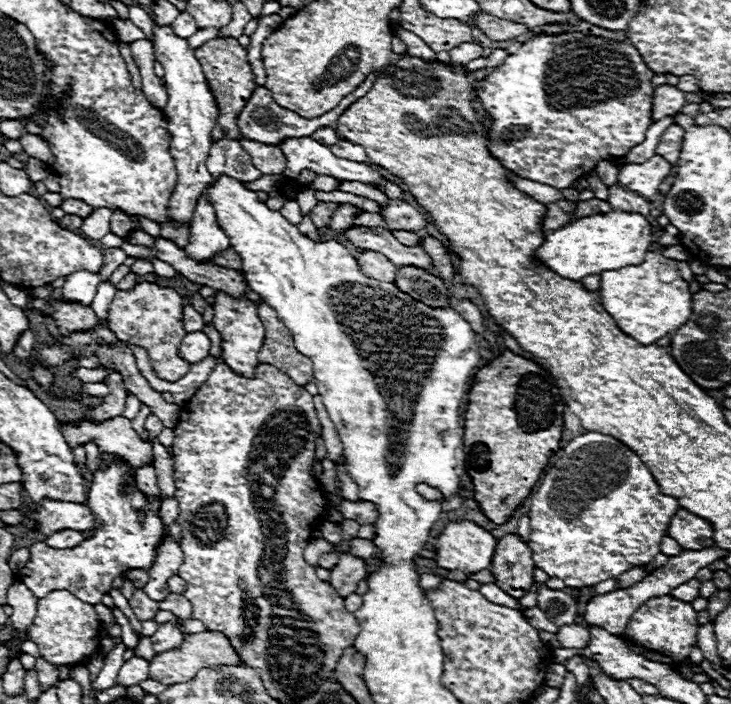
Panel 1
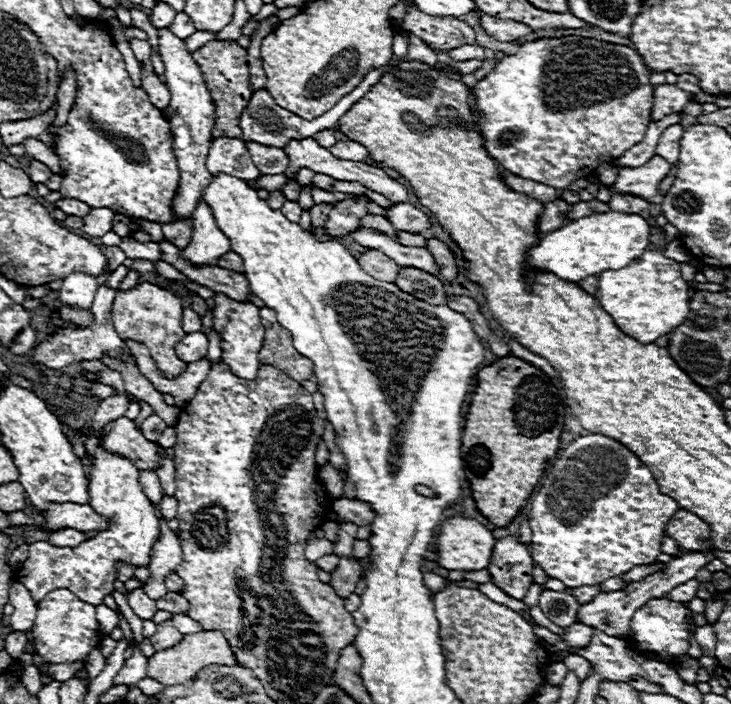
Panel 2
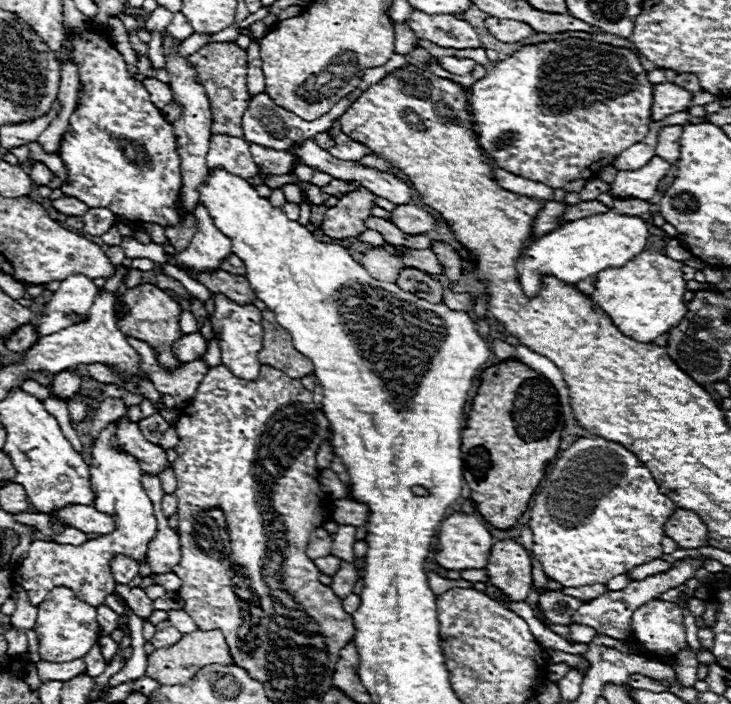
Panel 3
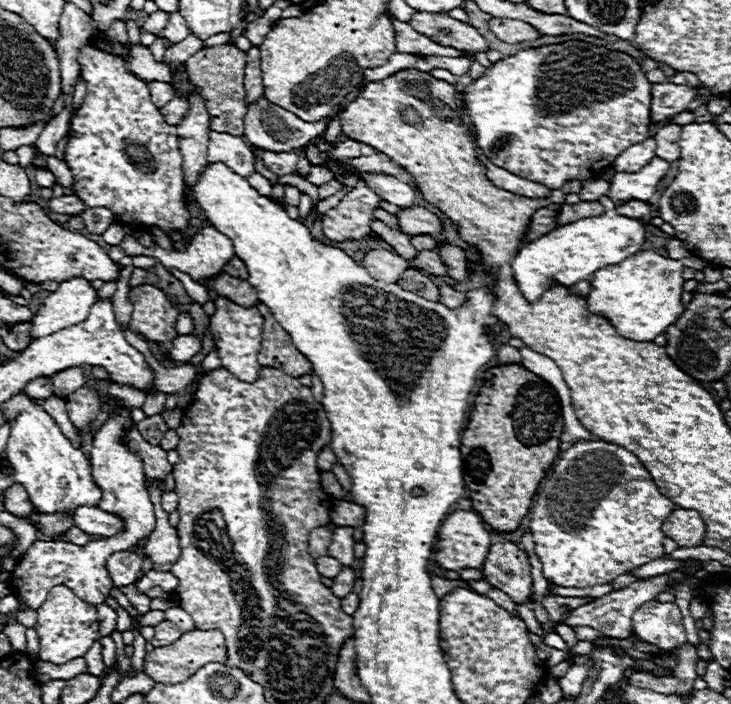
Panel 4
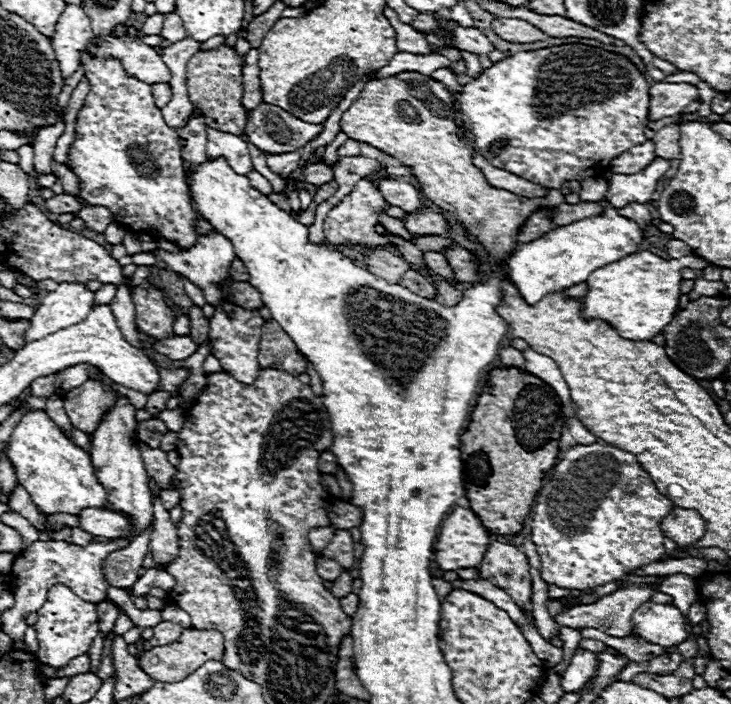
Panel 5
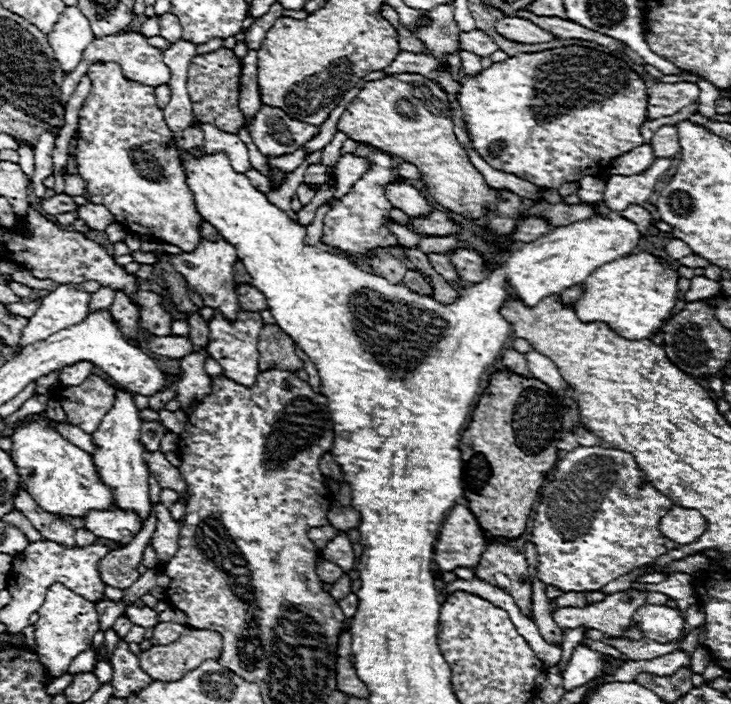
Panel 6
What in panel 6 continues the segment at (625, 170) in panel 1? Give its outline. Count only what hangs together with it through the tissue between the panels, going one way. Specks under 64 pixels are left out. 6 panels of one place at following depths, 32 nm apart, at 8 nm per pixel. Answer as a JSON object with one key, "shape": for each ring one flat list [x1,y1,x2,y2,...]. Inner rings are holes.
{"shape":[[654,160,654,164,634,176,610,176,606,180,606,192,604,192,604,204,610,210,622,212,628,204,644,204,650,194,654,192,654,186,658,178,670,168,670,160]]}

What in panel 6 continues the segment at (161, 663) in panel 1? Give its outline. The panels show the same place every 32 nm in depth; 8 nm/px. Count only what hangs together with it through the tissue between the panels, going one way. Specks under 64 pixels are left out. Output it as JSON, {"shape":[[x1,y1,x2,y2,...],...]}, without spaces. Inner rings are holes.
{"shape":[[186,628,176,642,172,642,168,646,152,646,150,650,144,650,138,658,140,658,140,668,152,680,174,682,180,676,184,676,186,672,192,672,194,668,198,668,204,660,218,660,220,654,222,654,222,636,218,636,218,632]]}

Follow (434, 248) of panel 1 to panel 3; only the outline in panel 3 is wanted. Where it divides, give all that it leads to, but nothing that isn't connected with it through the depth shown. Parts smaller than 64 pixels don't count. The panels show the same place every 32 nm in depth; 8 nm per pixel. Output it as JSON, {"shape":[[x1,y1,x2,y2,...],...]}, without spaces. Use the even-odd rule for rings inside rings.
{"shape":[[432,240,430,250,436,254,438,262,442,264,444,276,448,280,458,280,462,276,462,258,458,256,458,252,452,246,448,246,444,242,438,242,438,240]]}

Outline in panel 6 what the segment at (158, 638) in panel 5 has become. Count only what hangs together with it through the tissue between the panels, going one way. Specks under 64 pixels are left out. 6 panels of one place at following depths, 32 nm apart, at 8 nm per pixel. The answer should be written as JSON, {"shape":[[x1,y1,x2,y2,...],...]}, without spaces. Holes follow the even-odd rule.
{"shape":[[160,622,160,624,154,626,154,636,150,638,150,642,152,642,152,646,164,646,164,644,178,640,178,636,182,632,184,632,184,626,180,626,180,624]]}

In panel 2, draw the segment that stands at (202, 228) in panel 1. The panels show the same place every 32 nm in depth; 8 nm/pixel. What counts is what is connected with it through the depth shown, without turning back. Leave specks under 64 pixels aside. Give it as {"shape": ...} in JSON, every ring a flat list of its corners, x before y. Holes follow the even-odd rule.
{"shape":[[204,200,198,202,192,218,194,218,194,228,190,244,184,248,184,260,190,260,192,264,198,266,216,264,218,256,230,250,230,240,216,226,212,208]]}

